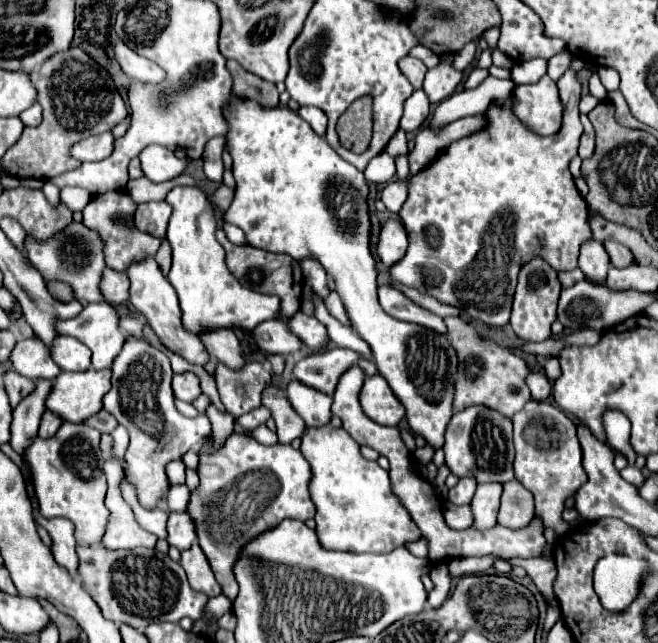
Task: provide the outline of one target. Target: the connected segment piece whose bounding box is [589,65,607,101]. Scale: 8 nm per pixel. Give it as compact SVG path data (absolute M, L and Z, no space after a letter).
M595 65L595 74L593 74L589 80L589 91L600 101L607 98L607 91L601 84L600 78L598 76L598 66Z

